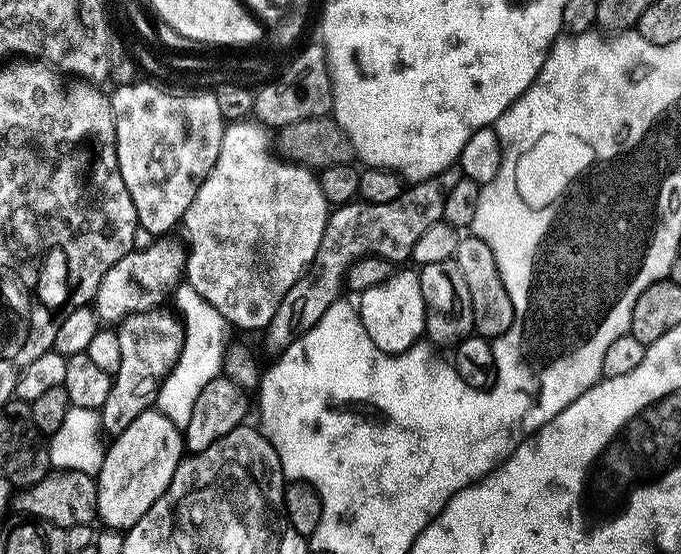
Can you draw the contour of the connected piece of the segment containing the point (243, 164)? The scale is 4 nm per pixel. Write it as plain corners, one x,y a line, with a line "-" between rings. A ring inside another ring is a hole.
232,122
225,127
218,162
202,182
182,221
192,243
186,283
210,306
220,304
228,268
236,270
236,224
238,228
250,226
254,242
252,256
278,256
278,270
286,272
294,282
315,260
326,230
330,205
322,194
317,173
283,159
271,160
267,156
267,134
256,122
-
280,208
286,222
278,218

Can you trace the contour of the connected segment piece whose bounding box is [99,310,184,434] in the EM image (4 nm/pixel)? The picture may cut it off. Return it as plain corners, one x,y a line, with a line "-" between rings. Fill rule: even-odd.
166,310
161,316
150,314
148,311
134,312
134,318
130,319
134,322
132,328
138,328
134,336
134,346
122,348
122,362
114,374
110,398
106,398
103,408
99,409
103,431
109,434
126,430
126,426
130,426
130,422
134,422
138,414
149,411
155,405
160,385
168,376
158,356
168,348
176,348
178,342
184,342
184,340
164,340
162,334
156,332
154,326
150,324
150,322
170,322
166,320

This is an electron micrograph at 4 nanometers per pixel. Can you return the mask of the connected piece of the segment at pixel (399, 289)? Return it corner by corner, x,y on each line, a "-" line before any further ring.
408,268
401,272
393,271
388,279
378,286
359,293
358,311
362,326
366,334
370,334
374,346
384,352
405,352
425,335
424,299
419,271
411,272

